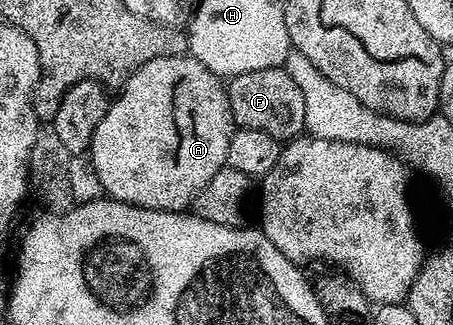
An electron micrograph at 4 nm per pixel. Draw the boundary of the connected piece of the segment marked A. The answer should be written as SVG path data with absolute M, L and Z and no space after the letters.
M190 53L174 55L173 57L157 57L157 61L145 61L145 65L141 65L141 69L134 71L116 95L119 96L116 99L114 96L110 100L105 117L101 117L101 125L97 125L97 129L93 133L89 152L93 169L97 173L97 177L101 177L104 192L119 203L131 203L134 207L157 209L158 211L186 212L194 204L195 198L201 193L201 189L205 189L205 185L209 185L209 181L213 181L213 173L217 173L222 167L227 166L229 141L231 134L237 128L229 109L229 97L224 80L213 74L205 65L201 65L201 61L197 61Z

